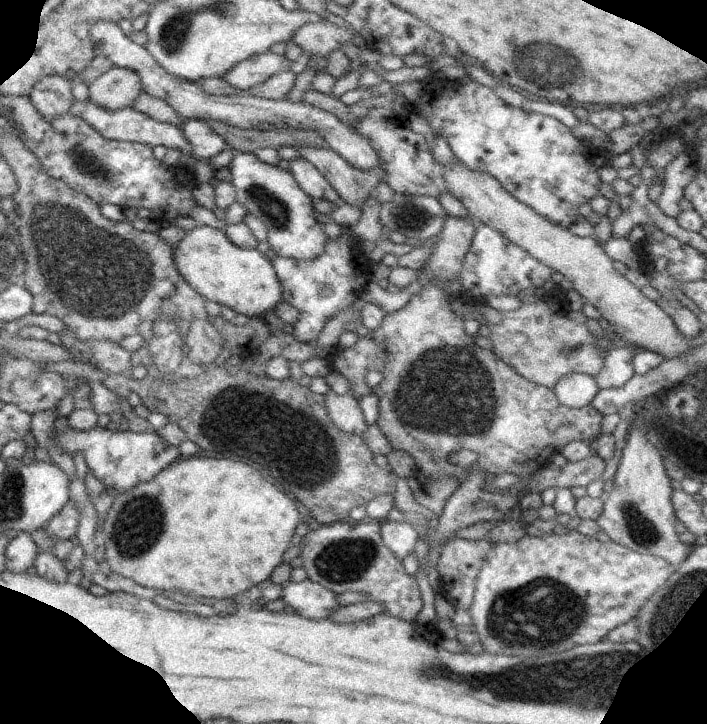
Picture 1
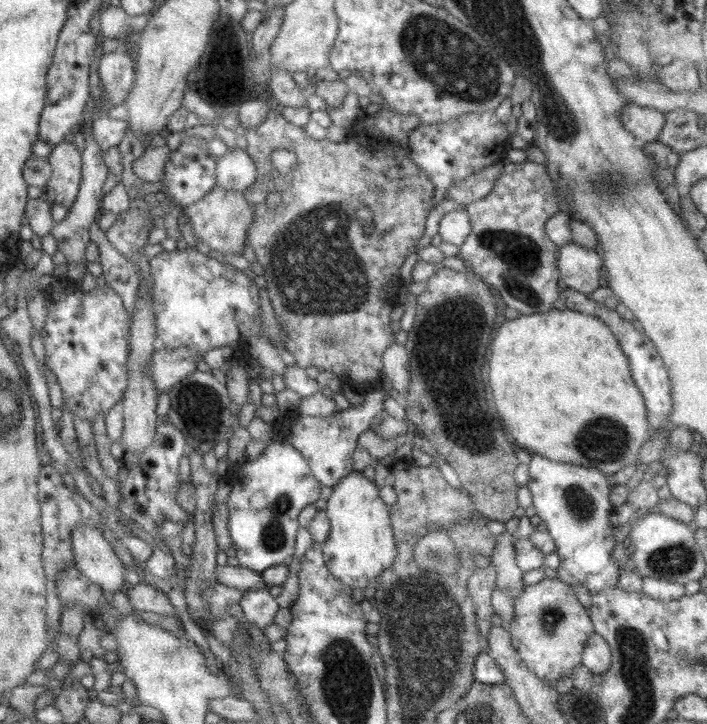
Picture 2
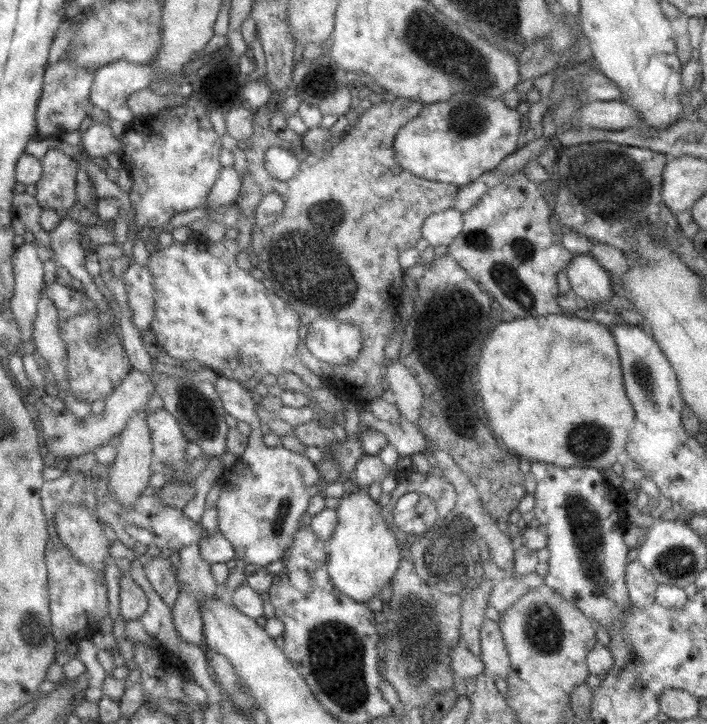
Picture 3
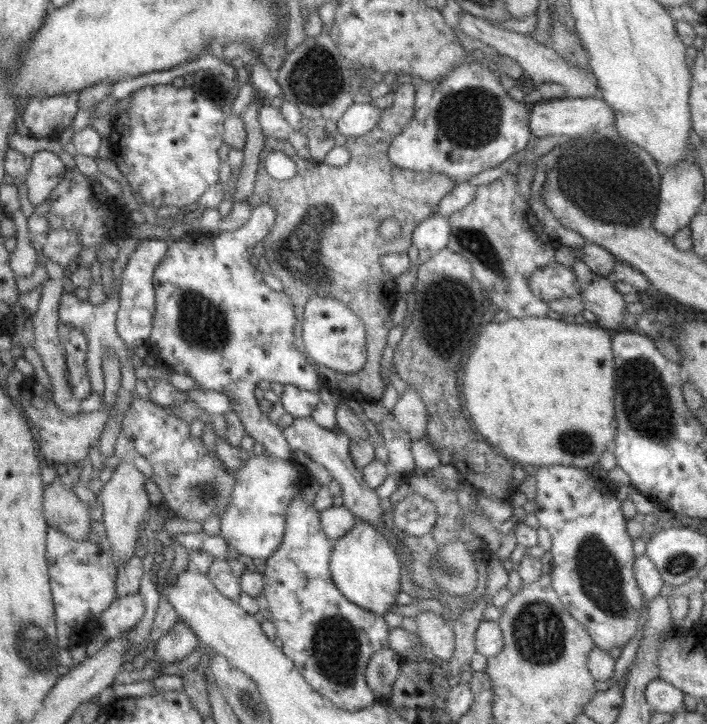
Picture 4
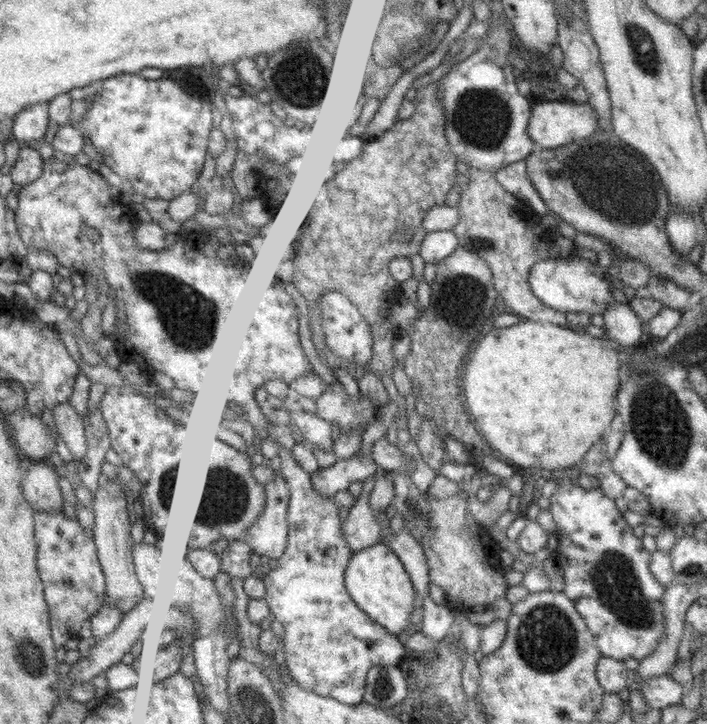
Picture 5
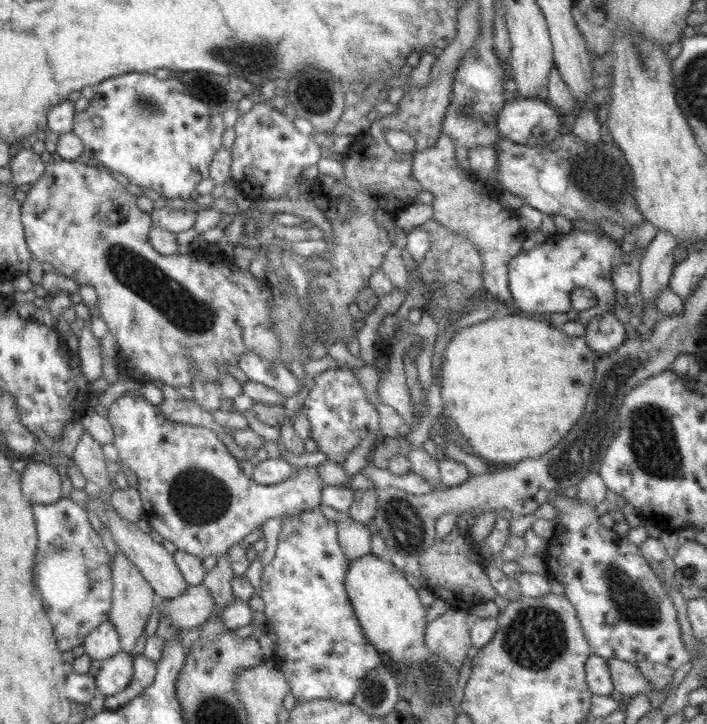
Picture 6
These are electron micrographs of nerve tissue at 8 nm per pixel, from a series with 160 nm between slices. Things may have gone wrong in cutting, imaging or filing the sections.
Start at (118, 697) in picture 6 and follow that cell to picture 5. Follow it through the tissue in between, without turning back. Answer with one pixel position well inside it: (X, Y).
(163, 663)

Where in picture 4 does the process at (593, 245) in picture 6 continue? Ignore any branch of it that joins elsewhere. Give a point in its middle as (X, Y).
(554, 281)

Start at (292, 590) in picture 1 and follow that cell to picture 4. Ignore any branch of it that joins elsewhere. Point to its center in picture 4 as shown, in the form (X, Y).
(600, 297)

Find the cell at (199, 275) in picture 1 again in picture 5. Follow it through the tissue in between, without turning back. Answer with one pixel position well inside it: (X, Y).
(375, 579)

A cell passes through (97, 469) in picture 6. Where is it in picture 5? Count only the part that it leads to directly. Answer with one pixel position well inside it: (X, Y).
(70, 429)

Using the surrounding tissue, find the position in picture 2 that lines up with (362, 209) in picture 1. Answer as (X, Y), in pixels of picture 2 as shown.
(225, 446)

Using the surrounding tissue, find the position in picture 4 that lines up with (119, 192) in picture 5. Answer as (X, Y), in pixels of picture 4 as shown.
(129, 195)

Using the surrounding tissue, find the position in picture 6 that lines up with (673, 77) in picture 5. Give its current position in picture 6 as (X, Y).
(667, 75)

